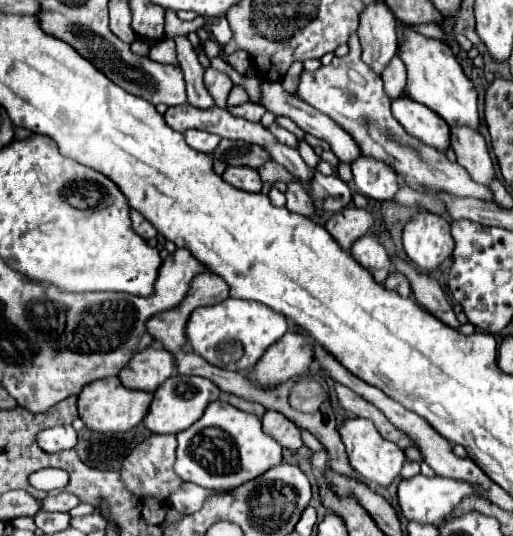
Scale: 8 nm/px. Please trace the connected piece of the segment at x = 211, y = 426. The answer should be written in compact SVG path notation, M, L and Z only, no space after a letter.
M213 401L197 423L177 435L177 441L175 473L183 481L193 481L205 489L241 485L253 477L259 477L269 467L279 465L283 459L283 447L261 429L259 417L239 411L223 401Z

